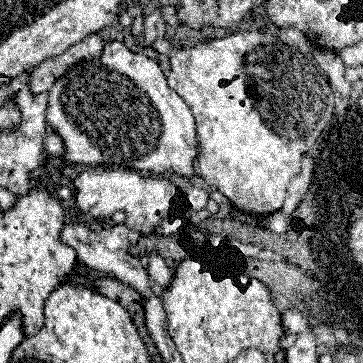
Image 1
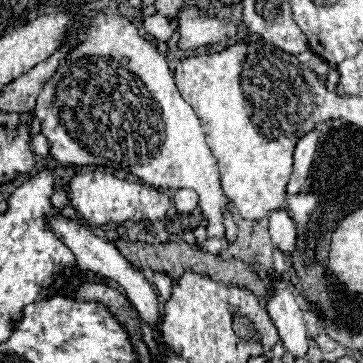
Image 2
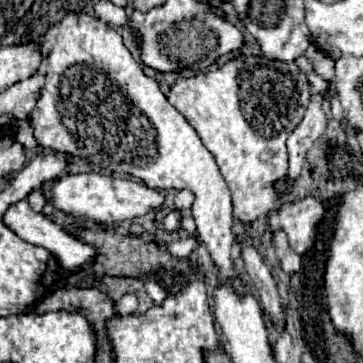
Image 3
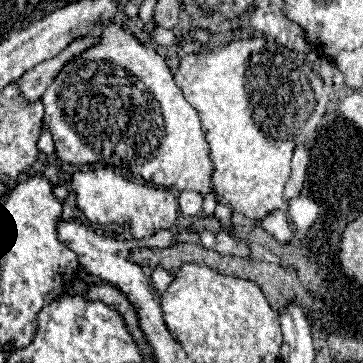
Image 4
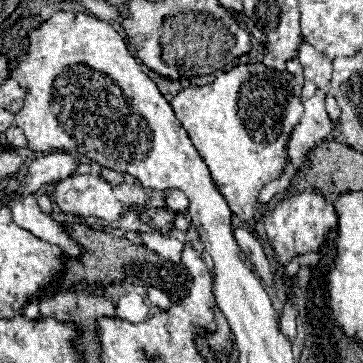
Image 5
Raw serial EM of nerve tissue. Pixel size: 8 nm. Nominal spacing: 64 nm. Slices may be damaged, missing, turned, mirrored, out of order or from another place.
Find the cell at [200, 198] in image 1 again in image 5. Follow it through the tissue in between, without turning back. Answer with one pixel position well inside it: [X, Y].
[176, 201]

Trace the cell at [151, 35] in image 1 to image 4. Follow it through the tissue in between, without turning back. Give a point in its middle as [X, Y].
[167, 12]

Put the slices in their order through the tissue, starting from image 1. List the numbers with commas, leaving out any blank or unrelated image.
1, 4, 2, 3, 5

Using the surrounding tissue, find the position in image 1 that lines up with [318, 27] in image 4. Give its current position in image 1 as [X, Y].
[318, 25]

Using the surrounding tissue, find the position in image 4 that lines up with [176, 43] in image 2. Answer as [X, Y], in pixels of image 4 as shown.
[176, 48]

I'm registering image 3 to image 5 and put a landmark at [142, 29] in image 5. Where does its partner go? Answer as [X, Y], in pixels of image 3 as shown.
[135, 31]

